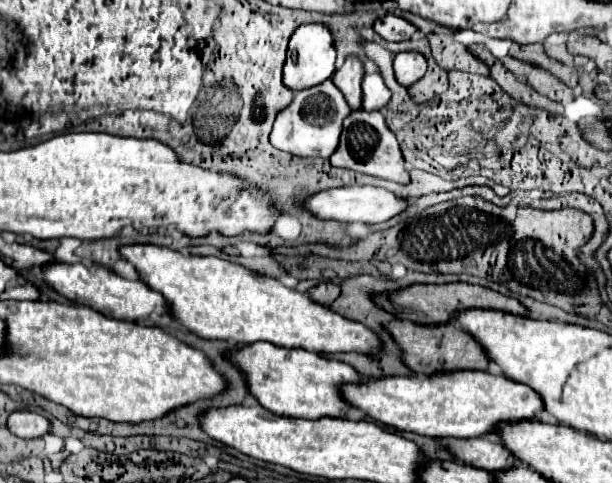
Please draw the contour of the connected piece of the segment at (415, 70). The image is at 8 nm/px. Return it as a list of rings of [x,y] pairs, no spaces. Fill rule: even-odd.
[[[403,51],[397,53],[393,59],[393,69],[395,69],[395,77],[401,85],[409,87],[411,83],[419,81],[427,69],[427,59],[417,53],[417,51]]]

